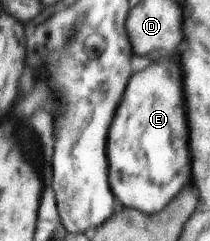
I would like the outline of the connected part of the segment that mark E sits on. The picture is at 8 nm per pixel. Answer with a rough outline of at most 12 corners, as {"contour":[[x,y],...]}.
{"contour":[[179,67],[129,79],[109,125],[123,207],[161,211],[189,183]]}

